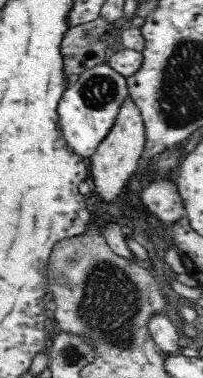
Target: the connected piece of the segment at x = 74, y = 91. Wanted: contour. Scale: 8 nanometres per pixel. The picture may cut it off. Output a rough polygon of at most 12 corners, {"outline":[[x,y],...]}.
{"outline":[[103,62],[64,91],[58,124],[91,157],[125,99],[126,77]]}

